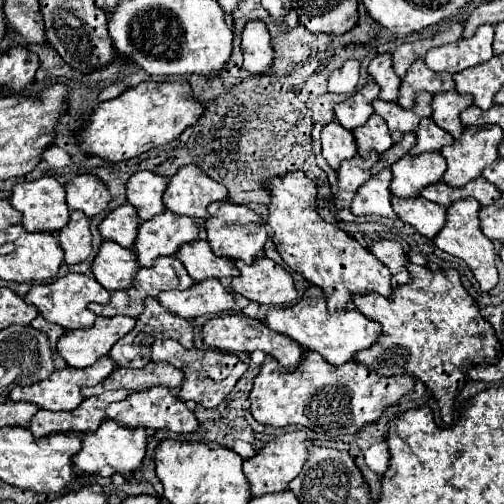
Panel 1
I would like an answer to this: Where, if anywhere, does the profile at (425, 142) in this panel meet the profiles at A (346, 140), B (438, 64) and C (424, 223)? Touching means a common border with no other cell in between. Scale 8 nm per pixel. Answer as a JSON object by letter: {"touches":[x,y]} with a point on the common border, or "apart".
{"A":"apart","B":"apart","C":"apart"}

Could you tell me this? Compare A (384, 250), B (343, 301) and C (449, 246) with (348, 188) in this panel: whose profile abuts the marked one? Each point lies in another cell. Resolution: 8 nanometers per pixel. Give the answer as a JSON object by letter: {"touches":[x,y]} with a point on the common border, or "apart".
{"A":"apart","B":"apart","C":"apart"}

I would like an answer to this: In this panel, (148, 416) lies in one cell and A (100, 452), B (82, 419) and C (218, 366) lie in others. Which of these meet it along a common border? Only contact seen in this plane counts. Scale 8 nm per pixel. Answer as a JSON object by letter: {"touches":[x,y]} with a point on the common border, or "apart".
{"A":{"touches":[125,426]},"B":{"touches":[115,402]},"C":{"touches":[179,398]}}

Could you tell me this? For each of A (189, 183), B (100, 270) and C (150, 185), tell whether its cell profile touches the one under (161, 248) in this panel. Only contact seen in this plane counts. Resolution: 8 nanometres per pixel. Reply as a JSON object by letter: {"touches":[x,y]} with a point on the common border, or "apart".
{"A":{"touches":[179,214]},"B":{"touches":[136,256]},"C":{"touches":[153,216]}}

